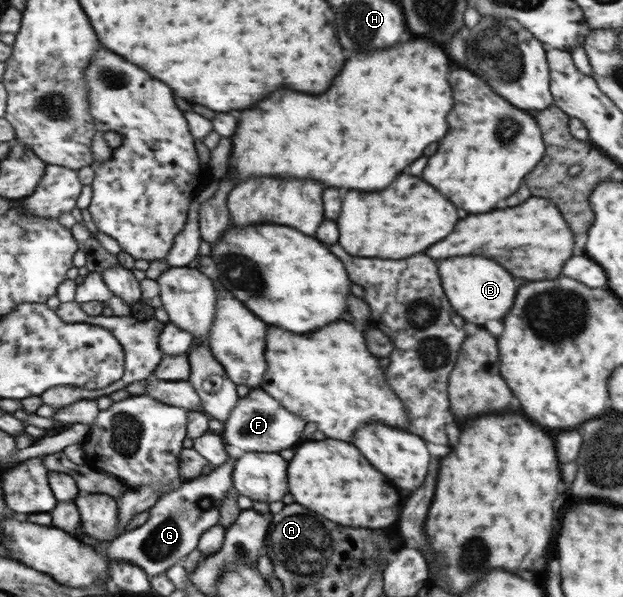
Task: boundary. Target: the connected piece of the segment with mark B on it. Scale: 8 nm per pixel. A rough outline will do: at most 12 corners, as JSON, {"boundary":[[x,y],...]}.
{"boundary":[[480,256],[440,260],[443,292],[464,320],[502,320],[516,284]]}

